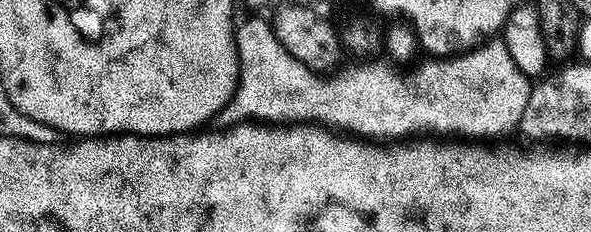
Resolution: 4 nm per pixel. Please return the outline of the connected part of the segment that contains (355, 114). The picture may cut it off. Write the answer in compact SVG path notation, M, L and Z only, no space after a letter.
M250 16L244 23L235 27L236 32L236 51L238 52L238 60L240 61L240 75L238 76L238 84L234 96L228 103L221 108L218 115L218 122L221 127L239 126L241 122L253 121L257 124L319 124L325 128L335 128L340 132L347 132L352 136L359 136L364 140L404 140L409 136L463 136L468 140L496 140L499 134L508 134L511 130L515 131L519 127L522 120L522 112L526 112L526 100L530 100L530 92L533 83L522 72L522 68L518 68L518 64L514 64L514 60L510 57L510 48L506 48L506 44L502 40L489 40L471 50L463 51L459 54L451 56L432 56L421 64L417 70L412 70L403 78L399 74L395 65L383 66L382 63L376 62L373 66L360 66L357 70L348 70L341 78L332 79L332 76L325 76L323 73L310 69L306 64L302 64L298 60L294 60L294 56L290 56L290 52L286 52L286 48L282 48L282 44L278 40L273 23L268 22L262 16Z

